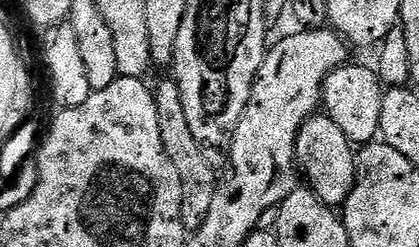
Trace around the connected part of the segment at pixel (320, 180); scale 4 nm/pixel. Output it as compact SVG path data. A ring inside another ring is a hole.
M326 115L309 117L300 128L300 135L296 140L296 152L302 162L307 184L312 192L318 195L318 199L333 207L343 206L356 185L358 153L353 142L349 141L342 131L342 127L338 127L338 123L334 123Z

